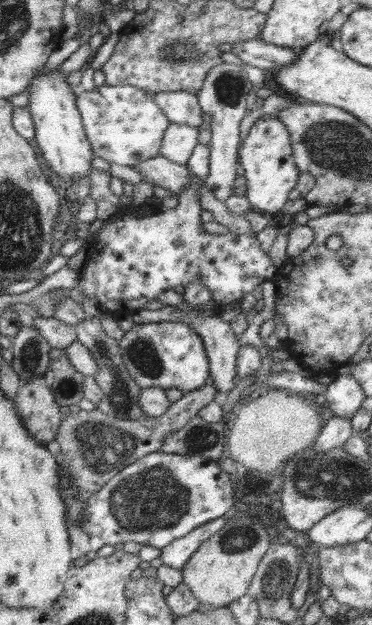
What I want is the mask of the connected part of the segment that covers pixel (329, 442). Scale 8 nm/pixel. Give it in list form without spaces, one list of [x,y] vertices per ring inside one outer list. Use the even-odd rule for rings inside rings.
[[[330,412],[324,414],[323,426],[312,447],[316,453],[326,453],[336,447],[342,447],[353,434],[350,418],[333,416]]]

